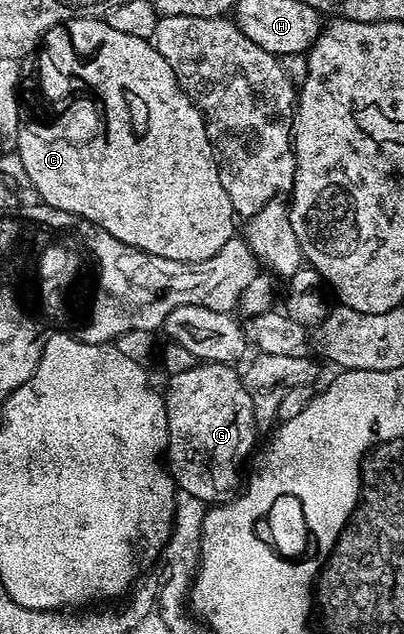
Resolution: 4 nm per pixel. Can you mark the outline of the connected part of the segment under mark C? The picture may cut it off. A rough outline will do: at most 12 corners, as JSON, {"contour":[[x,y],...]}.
{"contour":[[69,18],[16,151],[132,248],[235,237],[206,119],[153,41]]}

